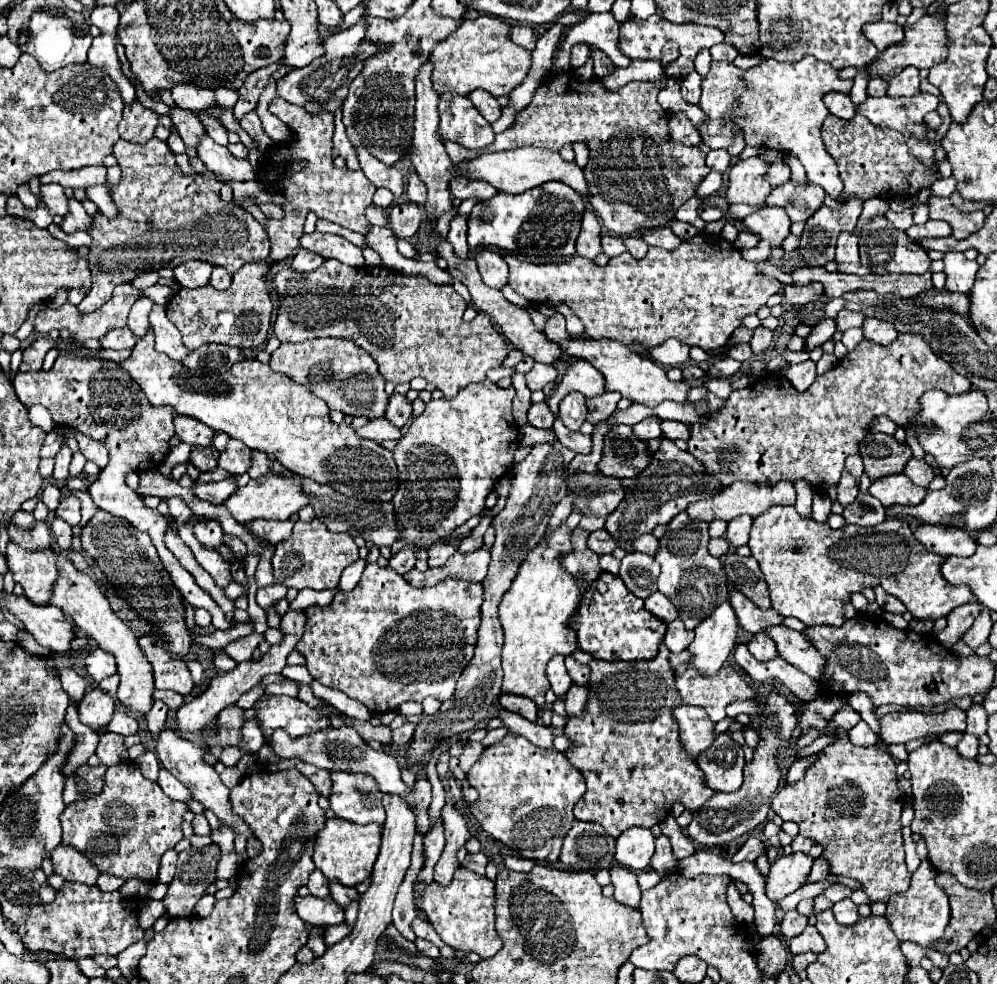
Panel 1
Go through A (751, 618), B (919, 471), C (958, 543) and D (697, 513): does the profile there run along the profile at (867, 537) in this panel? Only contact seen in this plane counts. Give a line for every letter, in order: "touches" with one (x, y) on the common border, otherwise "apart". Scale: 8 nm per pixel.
A: touches (778, 612)
B: apart
C: touches (924, 546)
D: touches (773, 505)

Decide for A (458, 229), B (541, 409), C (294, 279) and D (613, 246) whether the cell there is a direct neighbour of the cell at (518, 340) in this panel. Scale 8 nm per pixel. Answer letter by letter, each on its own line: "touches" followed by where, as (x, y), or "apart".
A: touches (454, 252)
B: apart
C: touches (495, 326)
D: apart

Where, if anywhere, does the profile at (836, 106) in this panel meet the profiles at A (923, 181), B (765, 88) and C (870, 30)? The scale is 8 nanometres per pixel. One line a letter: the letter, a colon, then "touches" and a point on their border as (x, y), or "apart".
A: touches (841, 117)
B: touches (827, 93)
C: apart

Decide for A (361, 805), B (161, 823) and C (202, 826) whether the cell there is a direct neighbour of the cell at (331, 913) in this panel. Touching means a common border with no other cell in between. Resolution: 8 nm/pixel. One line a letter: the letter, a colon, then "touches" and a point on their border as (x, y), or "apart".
A: apart
B: apart
C: apart

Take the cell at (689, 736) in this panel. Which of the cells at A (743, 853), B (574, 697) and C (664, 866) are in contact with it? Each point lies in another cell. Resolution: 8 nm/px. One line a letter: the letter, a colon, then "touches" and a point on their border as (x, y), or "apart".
A: apart
B: apart
C: apart

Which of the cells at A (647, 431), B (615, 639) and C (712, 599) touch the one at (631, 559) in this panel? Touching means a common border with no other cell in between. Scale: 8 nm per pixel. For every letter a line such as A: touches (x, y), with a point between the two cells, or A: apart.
A: apart
B: touches (629, 589)
C: touches (659, 572)

